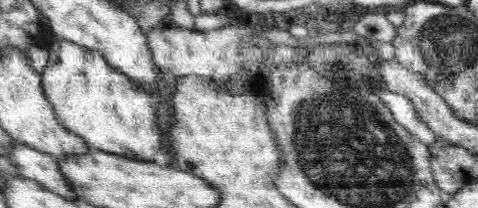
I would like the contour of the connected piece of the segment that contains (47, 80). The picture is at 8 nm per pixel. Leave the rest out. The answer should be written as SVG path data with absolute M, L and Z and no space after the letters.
M56 38L56 41L50 45L50 56L44 71L42 74L42 91L46 96L46 99L50 104L52 104L52 109L54 114L59 120L59 123L64 126L67 130L70 130L72 133L75 133L84 140L87 145L93 151L102 151L108 153L114 153L119 156L124 156L126 158L134 158L135 160L152 160L156 153L160 153L160 147L162 147L161 131L159 131L157 119L156 119L156 109L158 109L158 103L163 101L158 93L148 93L144 91L144 88L141 85L134 83L129 77L126 77L123 73L120 73L118 70L112 68L108 65L108 62L104 60L104 57L94 50L88 49L82 45L75 44L72 41L68 41L62 38Z

